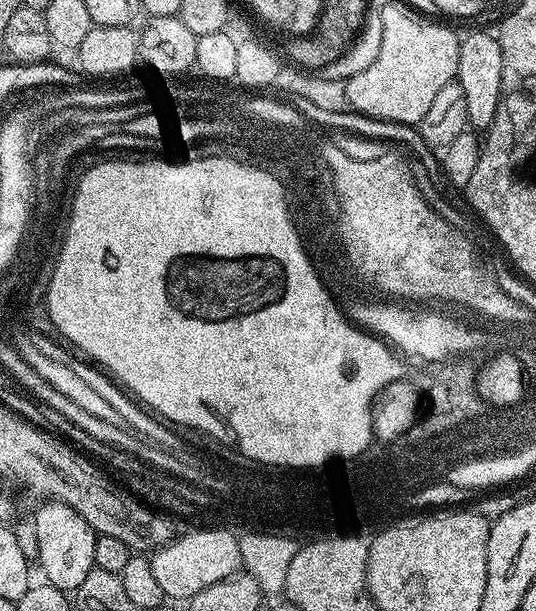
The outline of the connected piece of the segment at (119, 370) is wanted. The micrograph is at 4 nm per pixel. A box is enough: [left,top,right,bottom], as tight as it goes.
[47,155,401,465]

